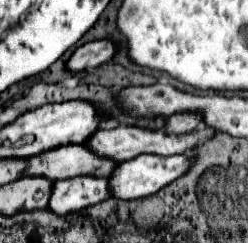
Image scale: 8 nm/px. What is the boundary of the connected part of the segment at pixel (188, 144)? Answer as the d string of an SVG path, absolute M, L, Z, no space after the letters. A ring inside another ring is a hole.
M117 126L113 130L97 130L89 140L89 148L95 150L101 156L107 158L115 158L117 162L125 162L131 160L139 154L159 154L159 156L171 156L171 154L185 154L187 150L197 148L201 142L213 138L217 132L211 130L211 126L199 126L197 130L189 132L189 134L165 134L165 130L149 130L149 128L137 128L137 126Z

